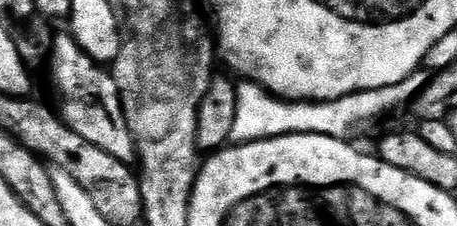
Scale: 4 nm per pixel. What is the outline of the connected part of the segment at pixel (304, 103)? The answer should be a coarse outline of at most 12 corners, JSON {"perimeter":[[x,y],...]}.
{"perimeter":[[243,79],[230,142],[305,132],[346,140],[426,88],[397,85],[337,101],[283,100]]}

